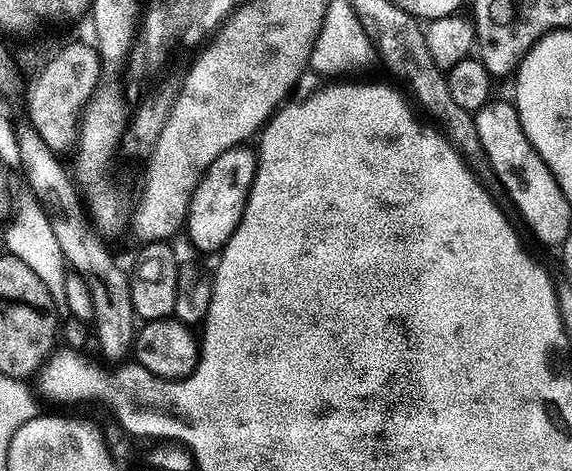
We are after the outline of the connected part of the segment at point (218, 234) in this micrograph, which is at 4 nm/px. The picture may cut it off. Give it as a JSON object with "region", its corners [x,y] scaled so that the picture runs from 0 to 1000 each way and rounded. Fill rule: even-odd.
{"region":[[[421,308],[388,325],[388,333],[381,333],[381,342],[374,342],[374,350],[360,359],[353,384],[346,384],[339,401],[329,446],[325,499],[329,490],[330,512],[350,533],[390,533],[420,473],[448,365],[448,323],[441,316],[432,321],[434,316]]]}

